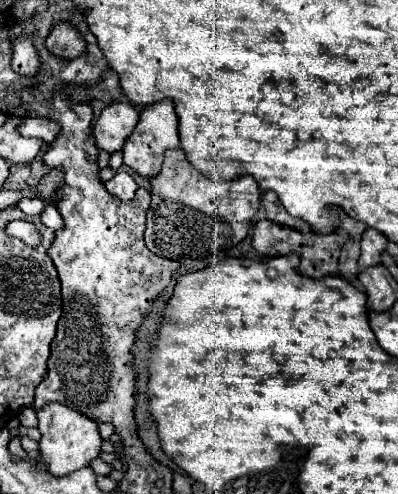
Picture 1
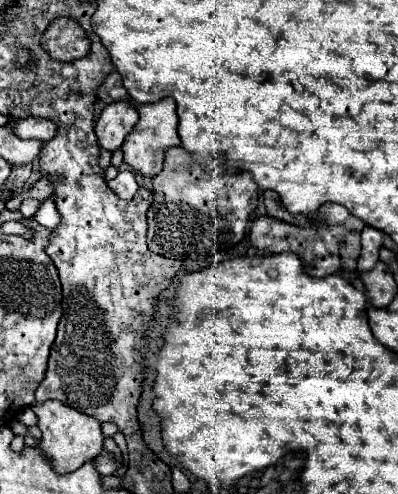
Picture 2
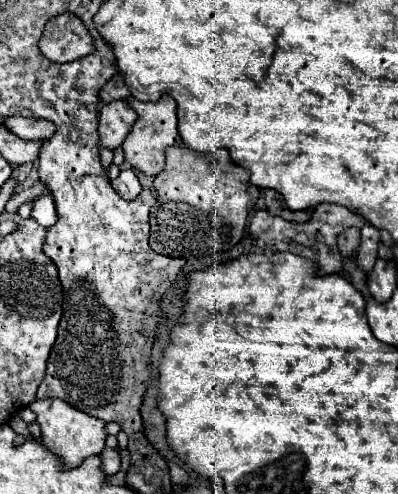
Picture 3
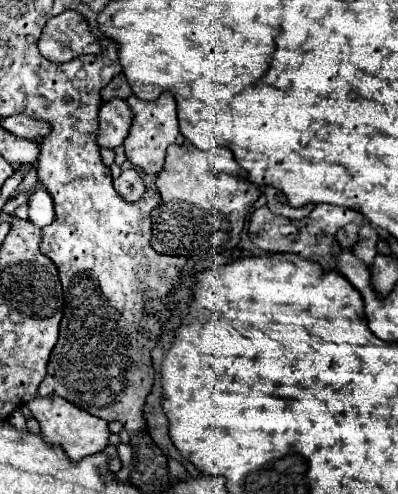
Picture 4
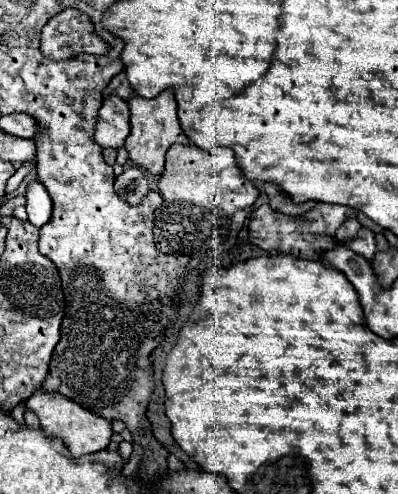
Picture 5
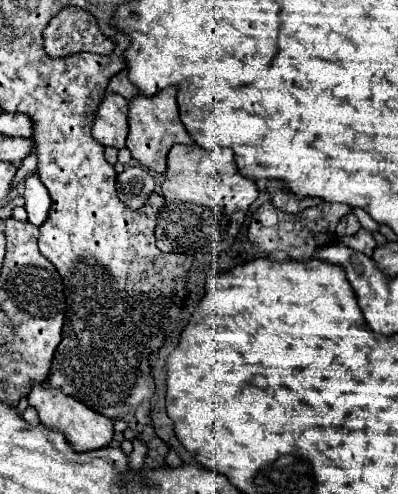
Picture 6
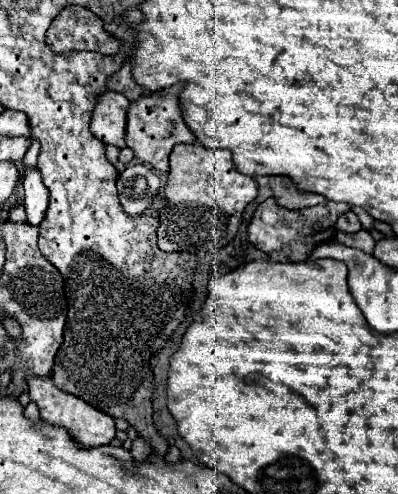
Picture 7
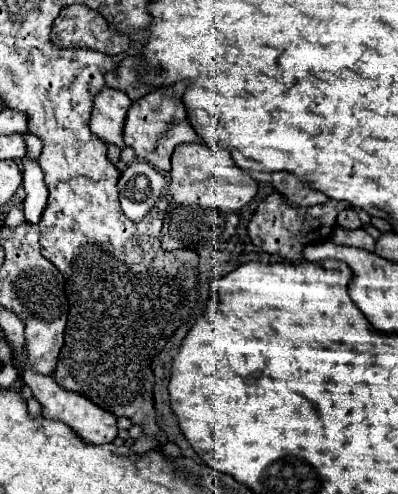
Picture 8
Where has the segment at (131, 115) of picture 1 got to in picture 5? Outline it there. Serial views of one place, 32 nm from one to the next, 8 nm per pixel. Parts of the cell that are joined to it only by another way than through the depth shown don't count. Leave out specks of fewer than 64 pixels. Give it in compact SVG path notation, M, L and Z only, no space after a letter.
M120 96L104 98L98 110L94 140L104 148L122 148L130 132L128 120L130 120L130 110L126 100L122 100Z

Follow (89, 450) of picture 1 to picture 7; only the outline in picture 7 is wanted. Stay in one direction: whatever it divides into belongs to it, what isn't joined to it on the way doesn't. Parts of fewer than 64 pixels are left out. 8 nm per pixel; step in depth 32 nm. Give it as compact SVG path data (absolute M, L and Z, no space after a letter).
M26 376L26 382L28 382L28 388L30 388L30 400L34 400L38 404L42 420L64 426L72 434L72 438L78 440L86 448L110 444L114 440L114 436L116 436L114 418L108 416L106 412L100 412L98 408L92 408L92 404L80 400L78 396L72 396L72 394L56 388L56 384L52 384L50 376L44 376L44 378Z

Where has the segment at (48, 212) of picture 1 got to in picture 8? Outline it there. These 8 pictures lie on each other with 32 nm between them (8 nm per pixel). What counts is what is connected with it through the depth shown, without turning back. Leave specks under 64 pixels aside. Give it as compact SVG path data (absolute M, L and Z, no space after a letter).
M24 156L22 166L24 166L24 184L22 186L26 190L24 216L26 216L26 222L38 224L42 210L46 206L46 198L48 198L48 190L42 180L42 168L40 168L38 160L32 160L28 156Z

